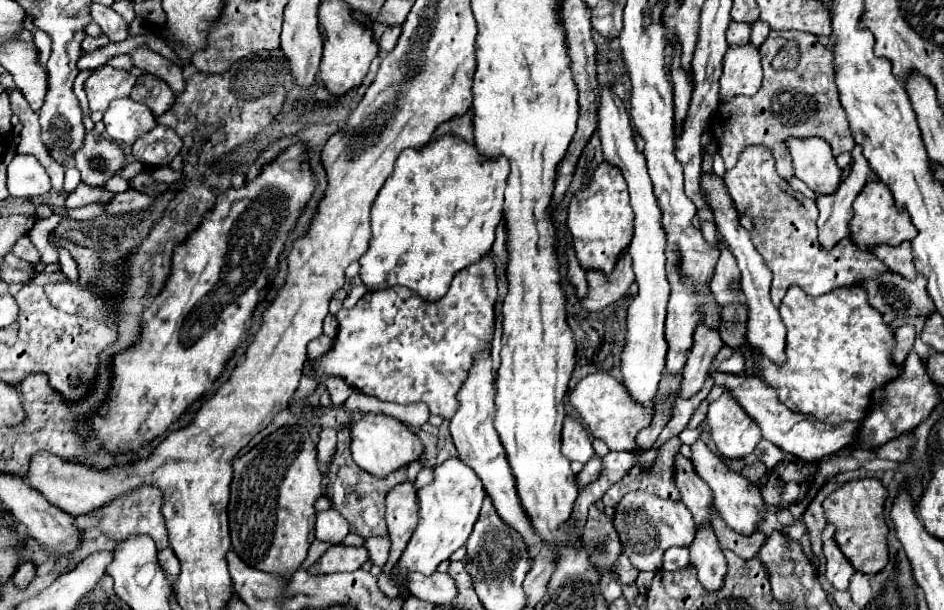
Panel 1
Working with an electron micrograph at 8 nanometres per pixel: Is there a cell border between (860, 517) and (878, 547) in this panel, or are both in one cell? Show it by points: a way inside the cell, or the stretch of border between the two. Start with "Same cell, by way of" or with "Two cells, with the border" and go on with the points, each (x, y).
Same cell, by way of (872, 531)

